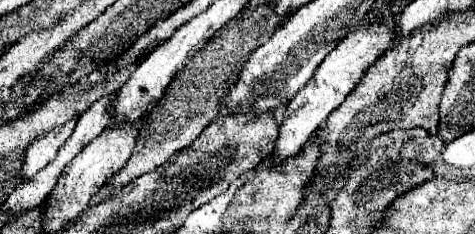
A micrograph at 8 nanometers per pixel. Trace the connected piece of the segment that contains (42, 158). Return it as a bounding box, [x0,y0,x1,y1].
[22,116,78,180]

